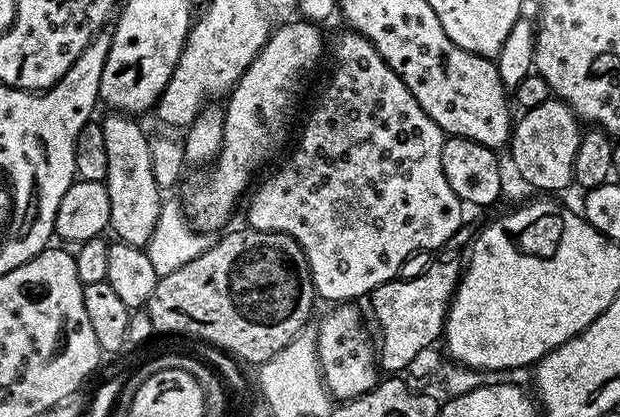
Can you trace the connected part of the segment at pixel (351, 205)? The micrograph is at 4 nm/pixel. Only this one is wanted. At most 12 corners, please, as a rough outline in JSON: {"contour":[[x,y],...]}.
{"contour":[[356,32],[249,228],[354,303],[449,246],[447,134]]}

